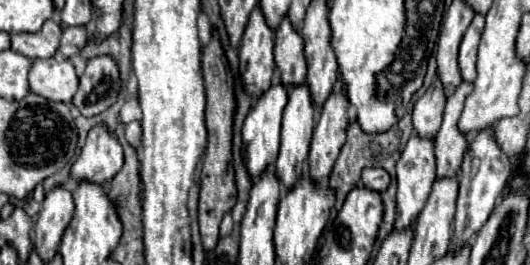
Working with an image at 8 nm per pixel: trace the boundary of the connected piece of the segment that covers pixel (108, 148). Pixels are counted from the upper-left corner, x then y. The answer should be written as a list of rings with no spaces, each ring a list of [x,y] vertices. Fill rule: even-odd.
[[[95,126],[87,142],[71,166],[71,180],[75,184],[79,182],[91,182],[103,186],[107,180],[111,180],[123,166],[123,148],[117,142],[113,134],[105,126]]]

